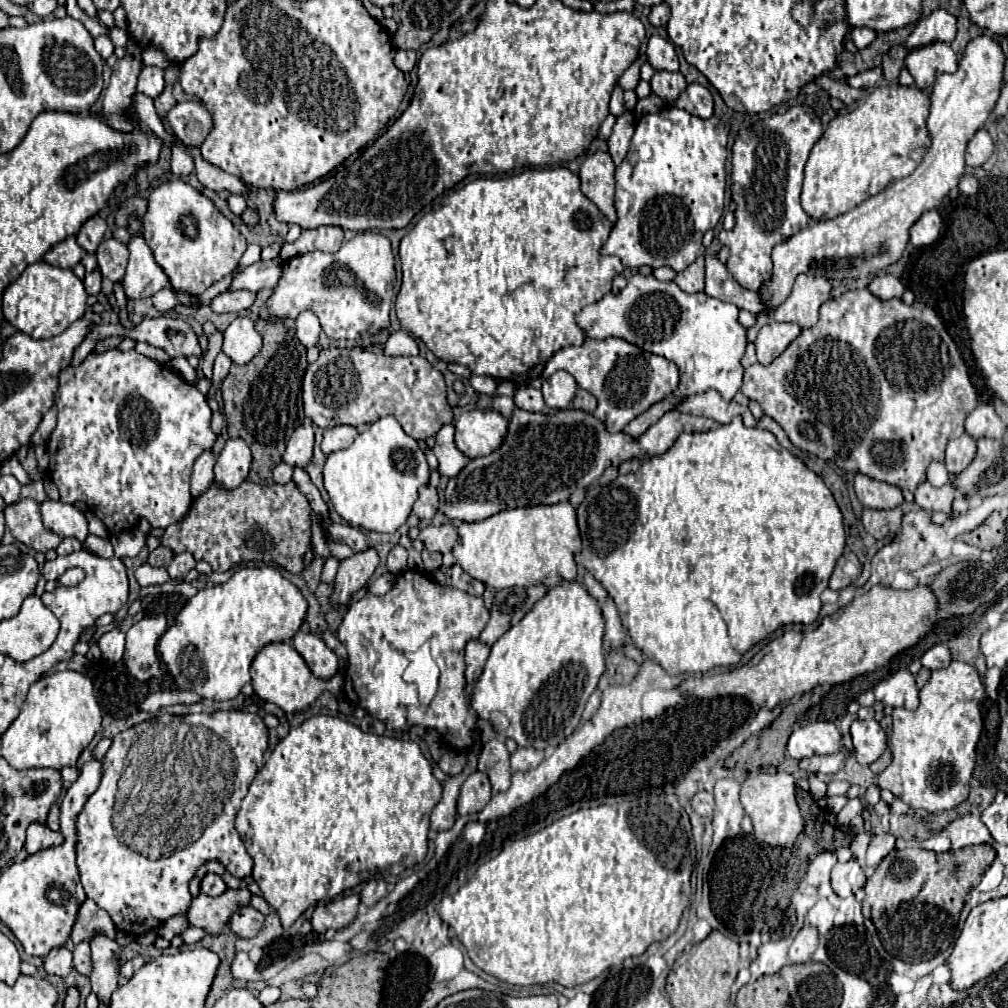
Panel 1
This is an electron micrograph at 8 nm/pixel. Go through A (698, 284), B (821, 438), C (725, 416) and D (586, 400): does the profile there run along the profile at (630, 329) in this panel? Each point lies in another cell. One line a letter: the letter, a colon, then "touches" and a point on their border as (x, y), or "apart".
A: touches (685, 290)
B: touches (742, 380)
C: touches (709, 391)
D: apart

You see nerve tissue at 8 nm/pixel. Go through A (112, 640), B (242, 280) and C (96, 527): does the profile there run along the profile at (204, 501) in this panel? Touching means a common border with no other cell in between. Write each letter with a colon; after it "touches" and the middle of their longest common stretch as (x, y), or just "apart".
A: apart
B: apart
C: apart

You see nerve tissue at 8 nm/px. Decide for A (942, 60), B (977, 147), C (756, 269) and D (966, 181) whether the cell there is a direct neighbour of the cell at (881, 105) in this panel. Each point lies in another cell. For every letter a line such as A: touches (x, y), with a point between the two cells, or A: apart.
A: touches (921, 88)
B: apart
C: touches (803, 177)
D: apart

